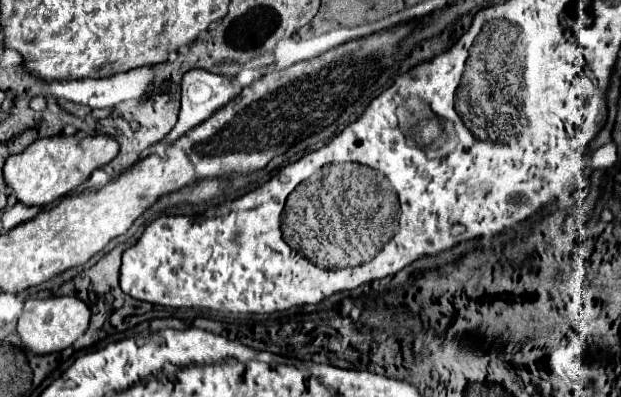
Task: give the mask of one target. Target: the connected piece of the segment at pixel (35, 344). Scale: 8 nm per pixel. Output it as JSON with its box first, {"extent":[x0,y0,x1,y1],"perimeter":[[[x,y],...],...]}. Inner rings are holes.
{"extent":[17,297,91,355],"perimeter":[[[49,297],[49,299],[29,299],[25,301],[23,313],[17,323],[17,333],[23,347],[33,355],[49,355],[67,349],[77,341],[89,327],[91,309],[79,297]]]}

